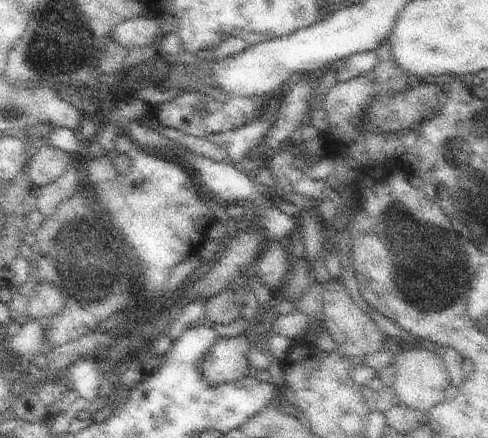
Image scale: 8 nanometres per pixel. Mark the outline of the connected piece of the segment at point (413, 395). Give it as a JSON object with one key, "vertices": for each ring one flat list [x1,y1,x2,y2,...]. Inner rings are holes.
{"vertices":[[401,342,393,360,395,360,395,368,397,368,393,390,399,396,401,406,407,406,411,410,419,410,421,414,429,414,435,406,445,402,445,392,451,386,451,378,445,368,445,362,441,360,441,356,437,352,429,352,423,348,411,350,407,344]]}

